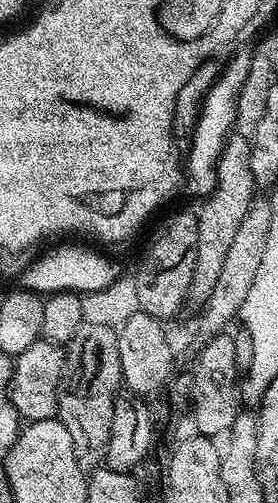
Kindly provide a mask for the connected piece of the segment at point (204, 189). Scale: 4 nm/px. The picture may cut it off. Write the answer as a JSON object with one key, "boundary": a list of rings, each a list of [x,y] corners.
{"boundary":[[[237,48],[232,54],[232,59],[225,63],[223,71],[205,94],[200,106],[197,125],[192,135],[189,148],[186,153],[186,175],[184,191],[198,199],[209,197],[217,184],[217,161],[221,156],[224,143],[229,136],[229,131],[236,121],[236,105],[238,93],[241,91],[242,82],[250,71],[250,61],[253,50]]]}

